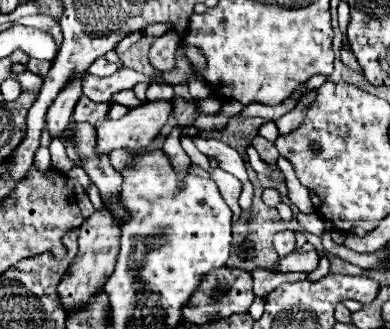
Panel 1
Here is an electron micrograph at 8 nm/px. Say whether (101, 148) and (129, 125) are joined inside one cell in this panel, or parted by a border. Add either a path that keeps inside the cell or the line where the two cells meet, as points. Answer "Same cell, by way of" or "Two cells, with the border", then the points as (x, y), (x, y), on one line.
Same cell, by way of (114, 131)

